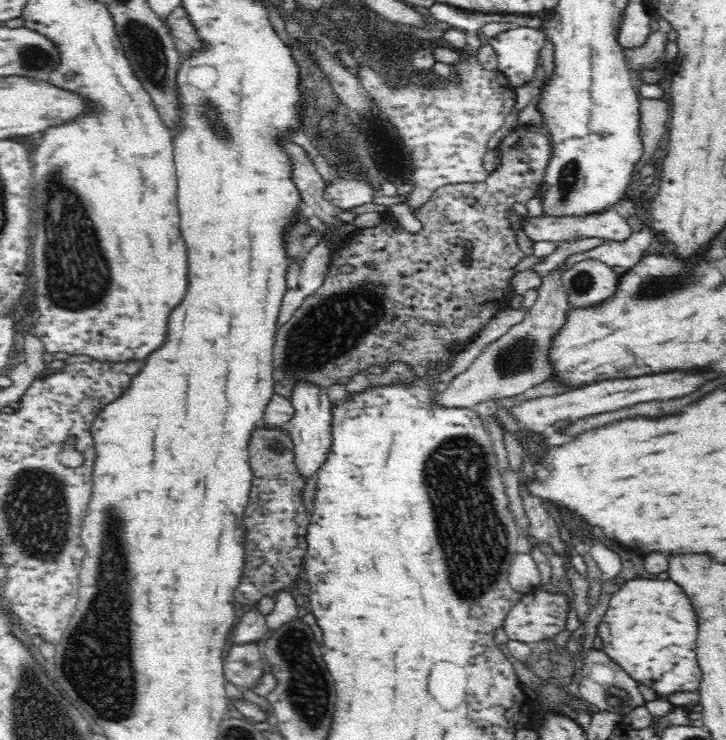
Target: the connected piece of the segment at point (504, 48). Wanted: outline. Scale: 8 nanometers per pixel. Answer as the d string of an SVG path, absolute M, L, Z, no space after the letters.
M547 9L542 12L536 12L534 17L538 24L534 26L516 26L516 28L508 28L503 32L498 32L496 36L483 37L483 39L493 48L495 67L500 70L510 81L514 88L526 86L534 77L535 69L537 68L537 58L539 51L543 46L545 30L543 26L548 22L548 18L553 15L552 9Z

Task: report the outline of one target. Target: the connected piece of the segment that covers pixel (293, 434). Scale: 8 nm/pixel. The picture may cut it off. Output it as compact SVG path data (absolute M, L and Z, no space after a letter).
M298 383L293 388L293 393L289 401L294 407L295 414L286 422L285 430L290 435L290 440L294 444L294 473L299 474L301 478L301 486L296 492L296 497L302 505L302 511L310 516L313 506L313 494L316 492L317 470L320 465L327 459L331 450L331 409L332 405L326 395L327 391L314 387L314 385L306 385L306 383Z

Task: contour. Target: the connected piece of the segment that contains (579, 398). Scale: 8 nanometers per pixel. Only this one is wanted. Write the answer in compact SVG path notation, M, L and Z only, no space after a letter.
M680 372L622 378L622 380L604 380L604 382L594 382L594 384L588 384L584 388L576 388L576 390L556 394L556 396L528 398L528 400L522 400L506 410L520 428L526 428L530 432L544 432L548 426L552 426L556 420L562 420L562 418L580 418L580 416L588 416L588 414L616 410L620 406L636 404L642 400L680 396L680 394L696 390L696 384L700 384L700 382L704 382L704 376L692 376L692 374L680 374Z

